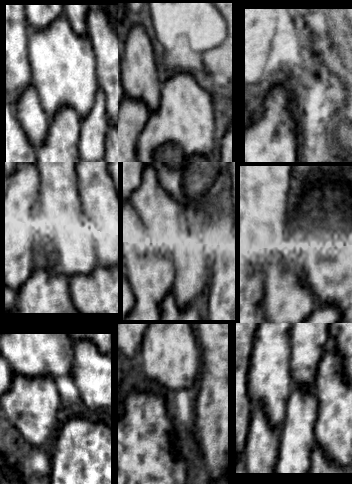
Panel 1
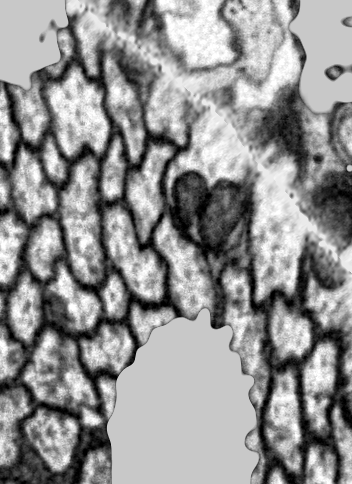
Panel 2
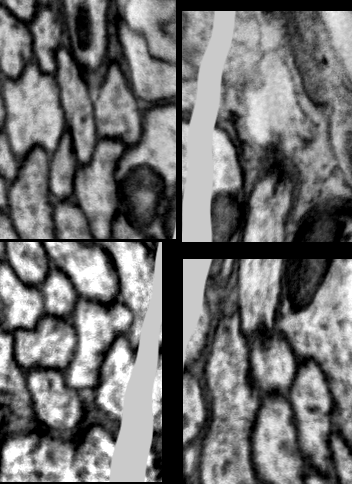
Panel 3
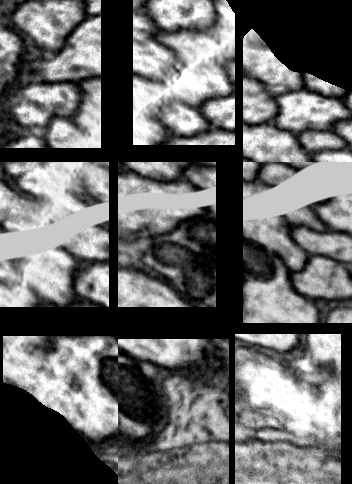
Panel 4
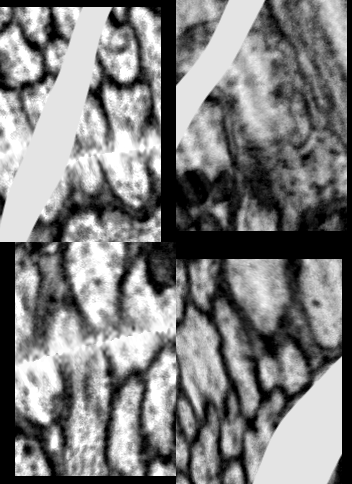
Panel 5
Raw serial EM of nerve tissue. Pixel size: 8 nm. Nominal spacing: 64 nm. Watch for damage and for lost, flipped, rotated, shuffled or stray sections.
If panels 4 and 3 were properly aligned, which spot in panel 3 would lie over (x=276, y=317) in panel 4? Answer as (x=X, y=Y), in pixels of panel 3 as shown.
(x=222, y=165)

